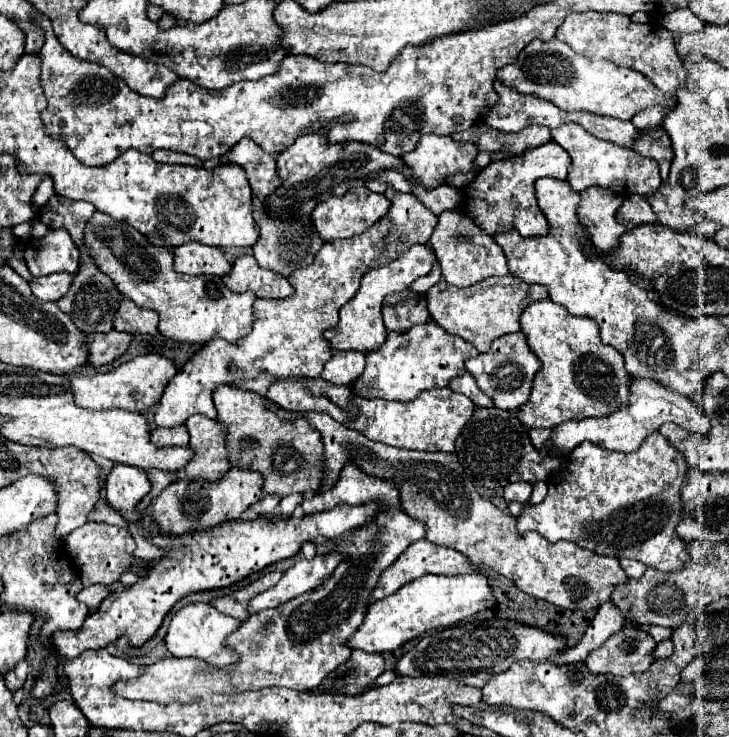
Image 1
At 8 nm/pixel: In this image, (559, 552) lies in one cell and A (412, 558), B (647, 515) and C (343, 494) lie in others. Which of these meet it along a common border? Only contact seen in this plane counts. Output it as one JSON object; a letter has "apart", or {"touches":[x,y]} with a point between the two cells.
{"A":{"touches":[456,550]},"B":{"touches":[561,540]},"C":{"touches":[366,474]}}

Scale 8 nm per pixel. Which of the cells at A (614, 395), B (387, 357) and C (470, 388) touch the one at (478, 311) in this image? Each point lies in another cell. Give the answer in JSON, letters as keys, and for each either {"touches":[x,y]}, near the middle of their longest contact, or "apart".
{"A":{"touches":[525,308]},"B":{"touches":[454,334]},"C":"apart"}

